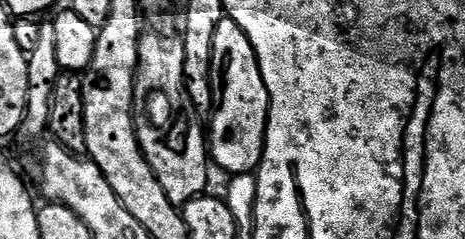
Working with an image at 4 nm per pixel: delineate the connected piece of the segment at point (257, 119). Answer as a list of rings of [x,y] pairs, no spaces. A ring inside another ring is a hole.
[[[224,18],[213,34],[213,70],[211,71],[211,89],[213,102],[209,117],[209,156],[223,172],[228,174],[254,173],[263,161],[263,143],[267,137],[267,115],[271,99],[269,90],[265,90],[265,78],[261,78],[261,66],[257,54],[241,26],[230,18]]]

